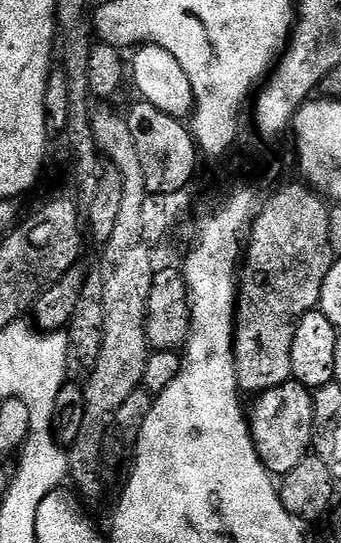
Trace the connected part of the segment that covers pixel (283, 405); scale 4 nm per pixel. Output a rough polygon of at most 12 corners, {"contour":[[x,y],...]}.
{"contour":[[289,380],[255,399],[250,429],[273,476],[312,450],[313,391]]}

